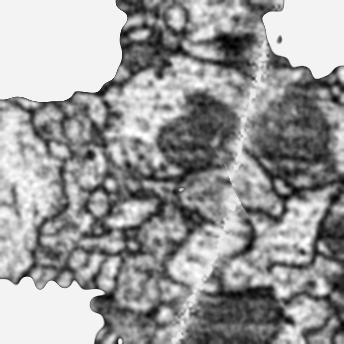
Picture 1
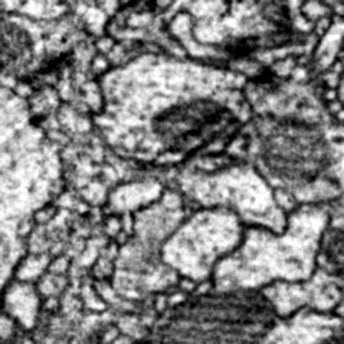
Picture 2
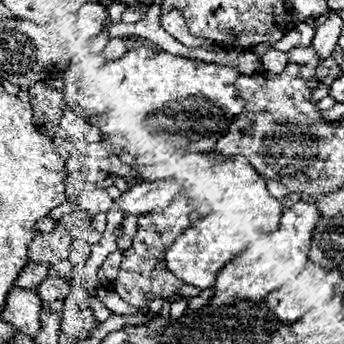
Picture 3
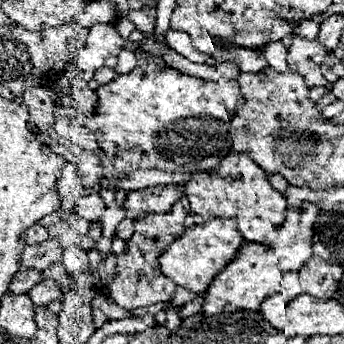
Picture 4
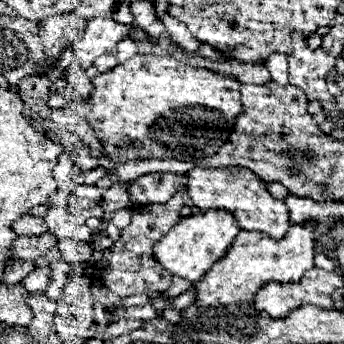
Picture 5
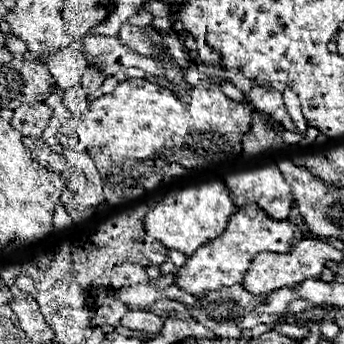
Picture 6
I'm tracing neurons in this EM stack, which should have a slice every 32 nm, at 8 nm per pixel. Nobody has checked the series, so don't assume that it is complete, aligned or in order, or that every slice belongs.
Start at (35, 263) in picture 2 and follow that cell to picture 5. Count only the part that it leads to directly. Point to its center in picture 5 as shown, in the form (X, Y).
(17, 270)

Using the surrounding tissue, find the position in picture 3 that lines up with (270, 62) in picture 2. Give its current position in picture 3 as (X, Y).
(265, 56)

